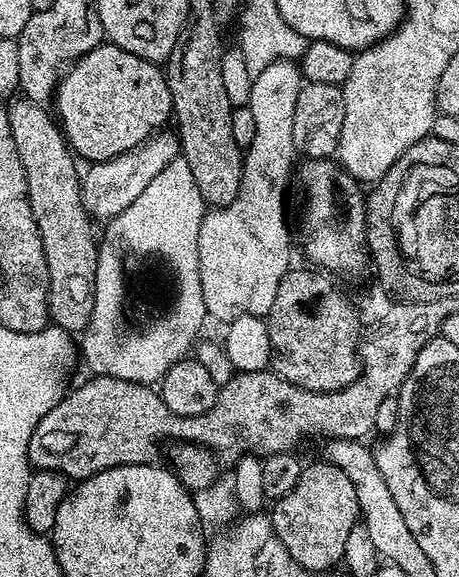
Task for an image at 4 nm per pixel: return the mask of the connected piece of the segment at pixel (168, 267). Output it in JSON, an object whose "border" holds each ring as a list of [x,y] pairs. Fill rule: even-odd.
{"border":[[[178,156],[175,160],[171,160],[171,164],[167,164],[167,168],[163,168],[163,172],[159,172],[159,176],[155,176],[155,180],[151,180],[151,184],[147,184],[146,190],[135,199],[135,204],[131,204],[131,208],[127,208],[118,218],[112,219],[108,223],[109,226],[105,230],[105,235],[102,233],[99,238],[99,245],[97,248],[97,271],[95,272],[95,308],[91,312],[91,320],[89,325],[85,327],[81,338],[81,354],[85,357],[87,365],[93,369],[94,375],[106,374],[112,378],[119,380],[127,380],[128,382],[144,382],[146,384],[160,383],[161,377],[164,376],[176,364],[180,358],[186,357],[194,349],[195,343],[199,336],[197,333],[201,330],[201,325],[207,322],[207,315],[205,313],[205,305],[203,304],[203,284],[199,276],[199,228],[203,224],[205,215],[207,213],[207,205],[203,196],[200,195],[199,187],[191,176],[190,165],[187,164],[182,156]],[[146,286],[147,289],[162,290],[163,293],[173,293],[170,298],[165,298],[161,302],[161,314],[157,314],[154,318],[149,318],[142,324],[141,330],[133,330],[131,323],[125,319],[125,313],[130,310],[131,313],[137,314],[141,310],[141,294],[137,290],[141,290]]]}

